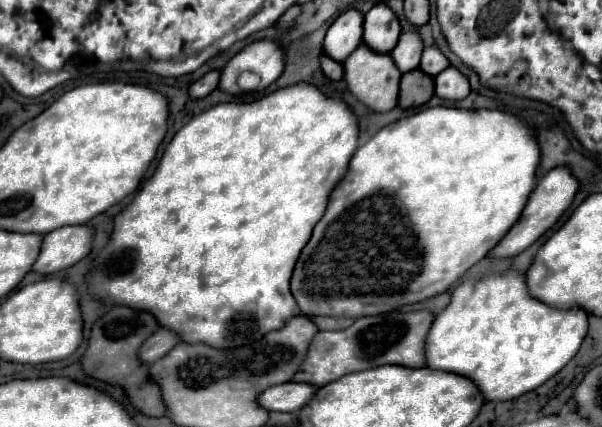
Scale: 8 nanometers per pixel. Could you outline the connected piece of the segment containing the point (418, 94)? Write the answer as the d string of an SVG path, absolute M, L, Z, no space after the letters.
M420 68L410 70L402 74L400 82L400 108L412 108L412 106L422 106L434 96L434 78L424 74Z

